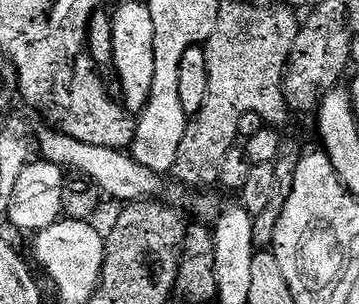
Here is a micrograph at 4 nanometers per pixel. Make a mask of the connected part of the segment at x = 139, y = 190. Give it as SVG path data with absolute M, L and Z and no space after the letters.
M51 129L40 136L39 142L37 138L38 153L40 150L43 153L40 155L46 161L62 166L68 171L79 170L75 172L92 182L96 182L106 197L108 194L109 197L116 198L119 204L151 200L158 195L155 193L159 190L160 175L156 174L154 170L142 166L130 153L104 146L81 144L81 140L64 134L58 129Z

